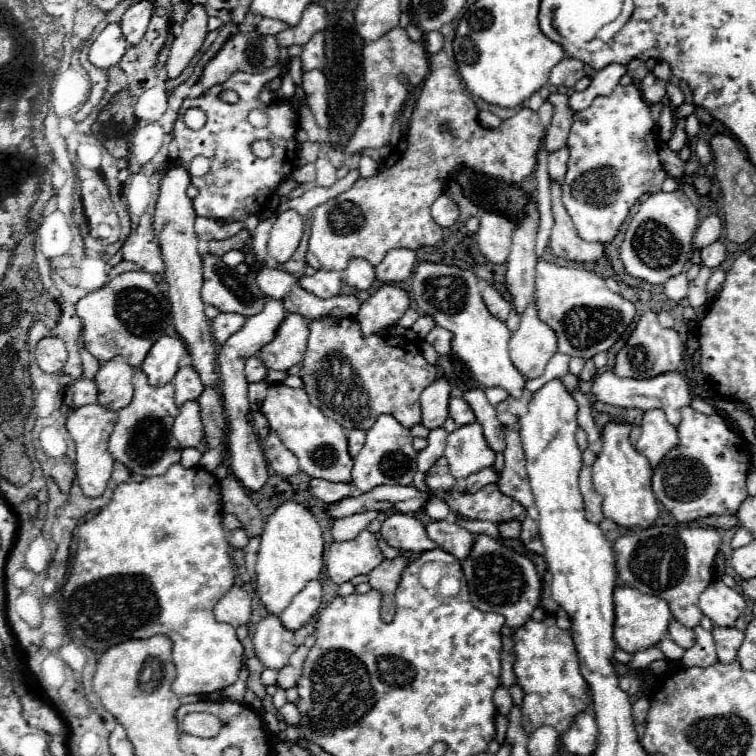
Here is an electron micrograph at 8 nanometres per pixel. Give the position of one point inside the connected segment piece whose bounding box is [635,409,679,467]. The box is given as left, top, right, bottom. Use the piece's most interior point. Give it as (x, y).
(658, 436)

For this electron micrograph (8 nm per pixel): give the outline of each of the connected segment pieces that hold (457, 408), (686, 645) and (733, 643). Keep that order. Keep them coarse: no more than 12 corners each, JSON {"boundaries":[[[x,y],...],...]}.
{"boundaries":[[[461,397],[451,399],[449,415],[457,425],[475,421],[471,407]],[[679,621],[669,625],[669,635],[683,649],[695,643],[693,629]],[[713,627],[717,657],[721,663],[735,661],[743,643],[741,631]]]}

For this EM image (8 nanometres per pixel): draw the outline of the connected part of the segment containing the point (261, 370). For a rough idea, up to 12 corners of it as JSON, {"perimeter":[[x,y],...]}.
{"perimeter":[[259,357],[247,359],[245,377],[249,383],[265,381],[267,367]]}

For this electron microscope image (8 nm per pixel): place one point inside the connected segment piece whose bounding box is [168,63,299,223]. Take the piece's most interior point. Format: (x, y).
(238, 184)

